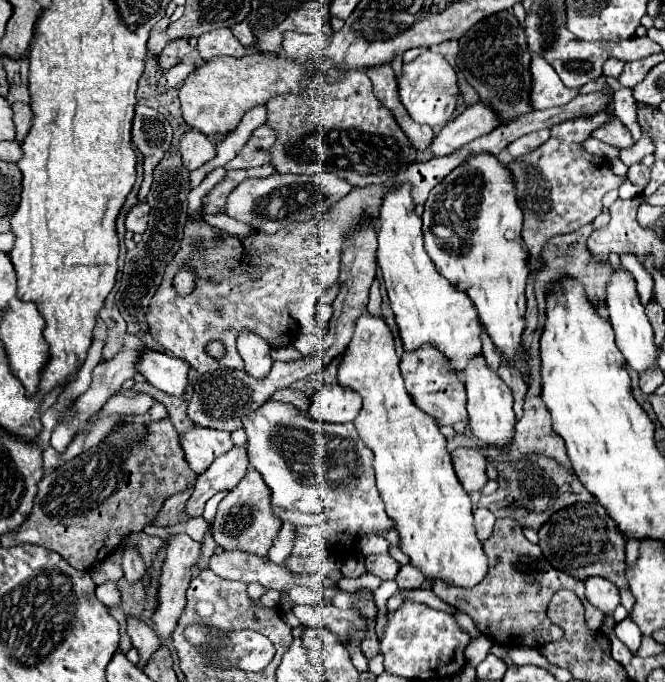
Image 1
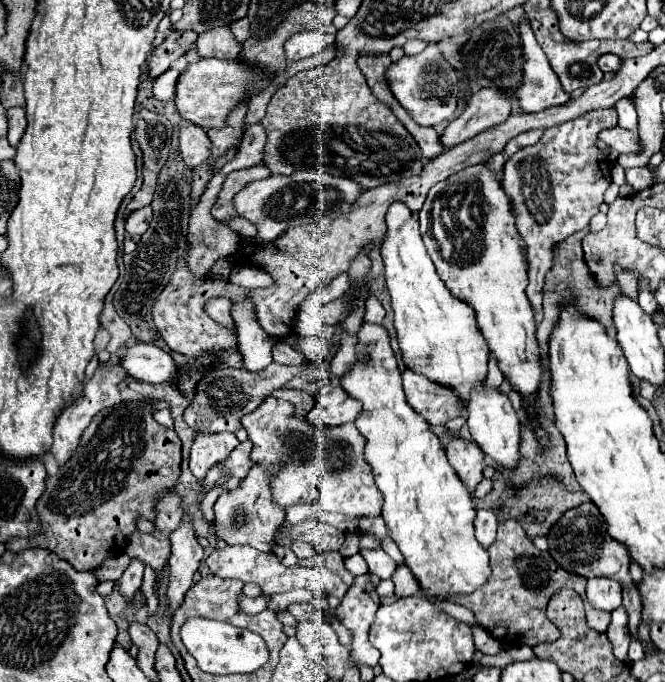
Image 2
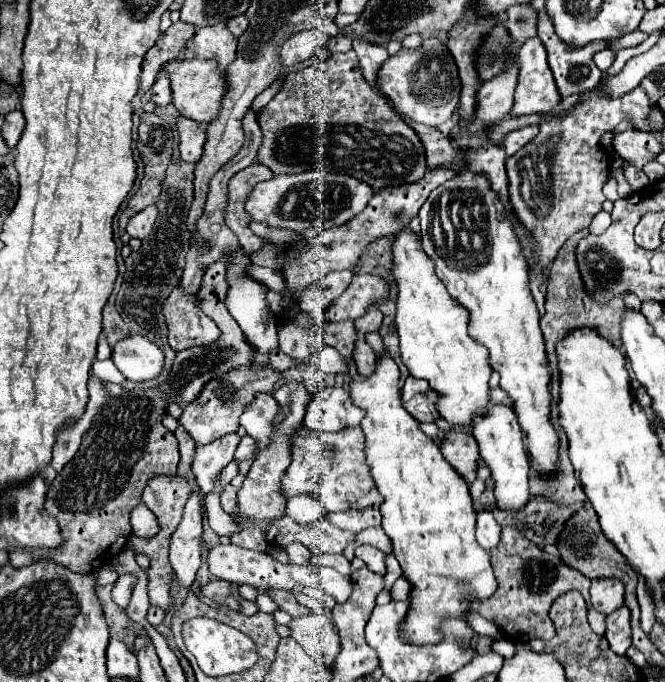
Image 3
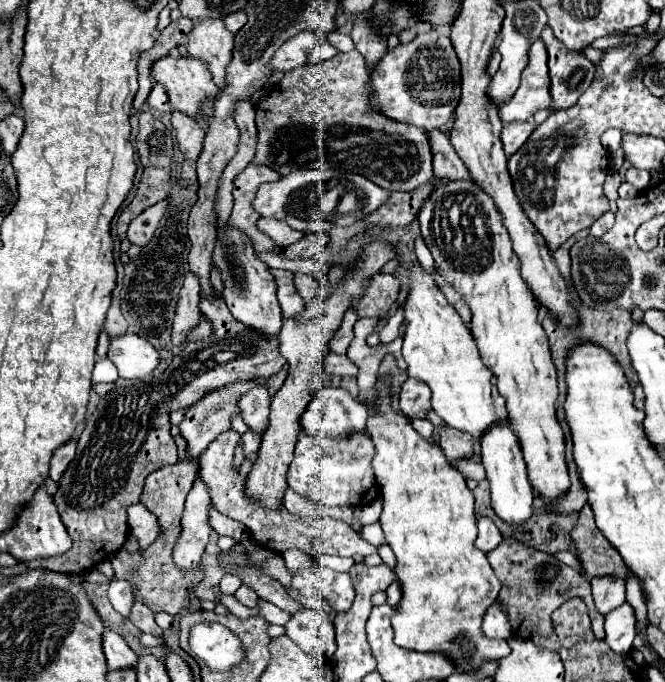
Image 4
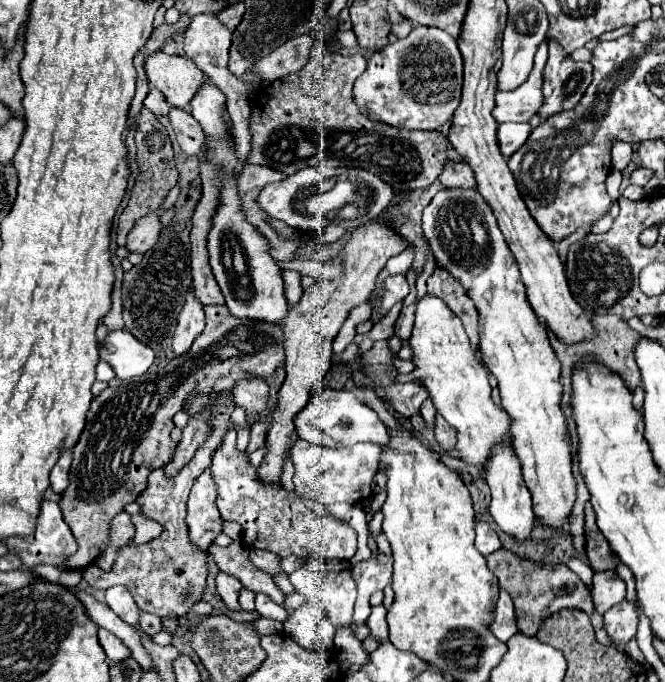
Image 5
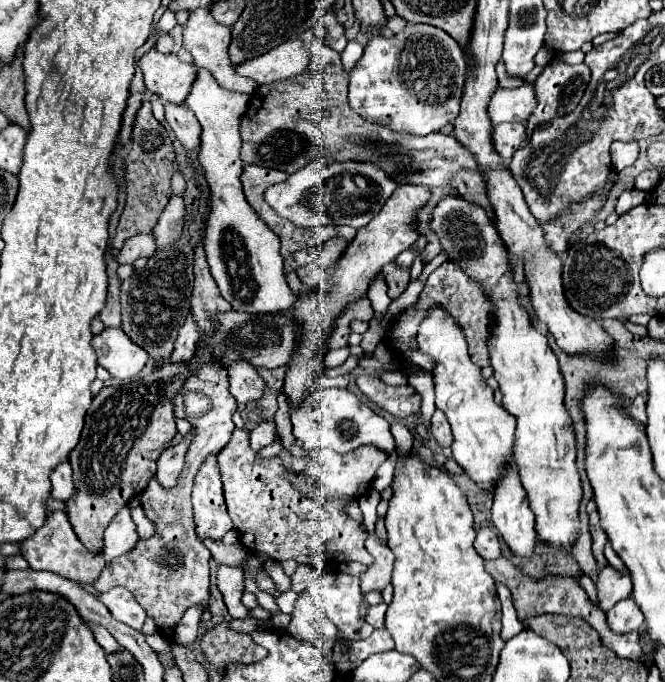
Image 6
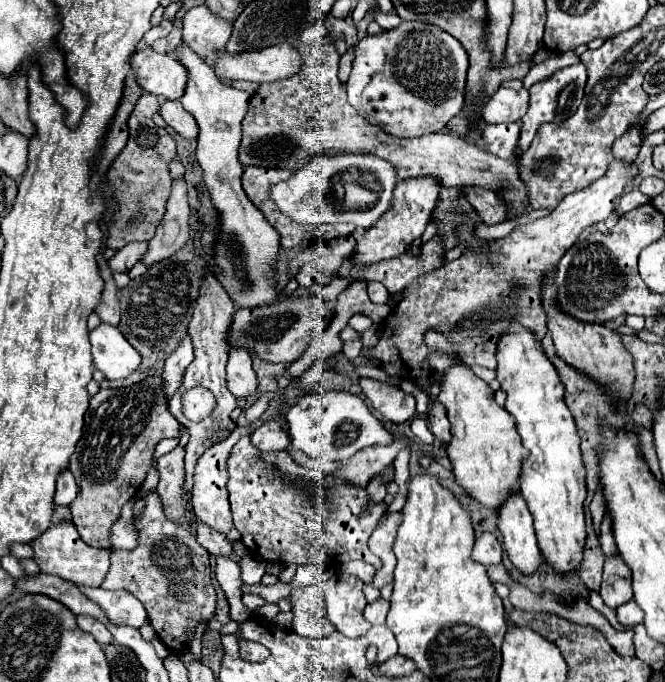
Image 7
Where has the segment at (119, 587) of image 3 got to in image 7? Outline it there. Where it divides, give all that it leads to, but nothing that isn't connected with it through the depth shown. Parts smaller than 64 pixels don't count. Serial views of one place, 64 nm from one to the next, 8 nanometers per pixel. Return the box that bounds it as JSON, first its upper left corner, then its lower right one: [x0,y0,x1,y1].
[78,586,148,628]

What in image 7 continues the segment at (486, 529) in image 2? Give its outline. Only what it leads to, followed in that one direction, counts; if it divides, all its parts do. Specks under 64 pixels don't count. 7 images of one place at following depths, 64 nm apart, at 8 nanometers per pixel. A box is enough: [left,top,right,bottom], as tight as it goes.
[472,532,502,566]

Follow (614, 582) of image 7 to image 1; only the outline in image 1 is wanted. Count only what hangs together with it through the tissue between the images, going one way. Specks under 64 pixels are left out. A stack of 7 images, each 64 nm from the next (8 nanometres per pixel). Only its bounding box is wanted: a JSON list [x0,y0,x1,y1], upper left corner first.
[586,576,620,614]

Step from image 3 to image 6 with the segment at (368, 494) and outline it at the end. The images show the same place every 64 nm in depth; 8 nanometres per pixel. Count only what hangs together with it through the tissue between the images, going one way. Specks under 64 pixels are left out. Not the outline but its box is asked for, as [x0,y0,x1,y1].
[300,446,388,500]

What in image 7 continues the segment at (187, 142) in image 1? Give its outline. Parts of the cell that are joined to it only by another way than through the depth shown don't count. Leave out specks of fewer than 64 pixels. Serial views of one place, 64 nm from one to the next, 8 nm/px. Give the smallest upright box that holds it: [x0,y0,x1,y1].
[160,100,198,140]

